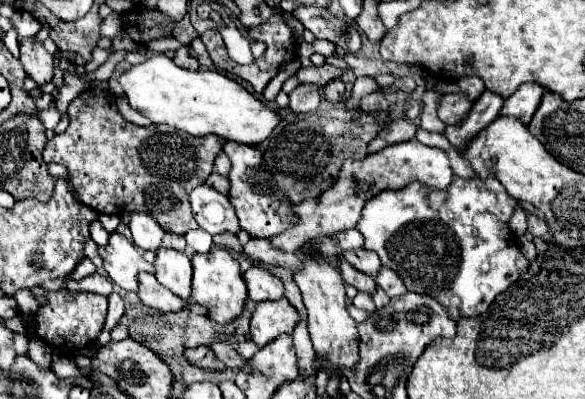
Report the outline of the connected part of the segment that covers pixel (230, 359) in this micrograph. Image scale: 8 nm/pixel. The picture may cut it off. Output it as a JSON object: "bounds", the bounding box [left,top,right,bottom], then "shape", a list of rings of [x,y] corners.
{"bounds":[209,343,249,369],"shape":[[[211,343],[209,347],[217,353],[217,357],[219,357],[229,369],[245,369],[245,367],[249,367],[249,359],[243,359],[229,343]]]}

